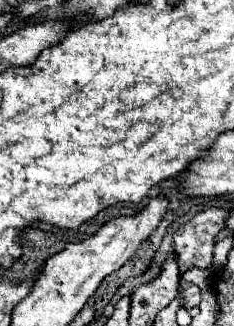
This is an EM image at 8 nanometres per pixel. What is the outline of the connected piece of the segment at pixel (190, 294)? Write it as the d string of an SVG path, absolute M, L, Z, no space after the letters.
M184 283L184 307L186 309L196 307L200 303L200 297L202 297L202 293L200 293L200 289L196 285Z

